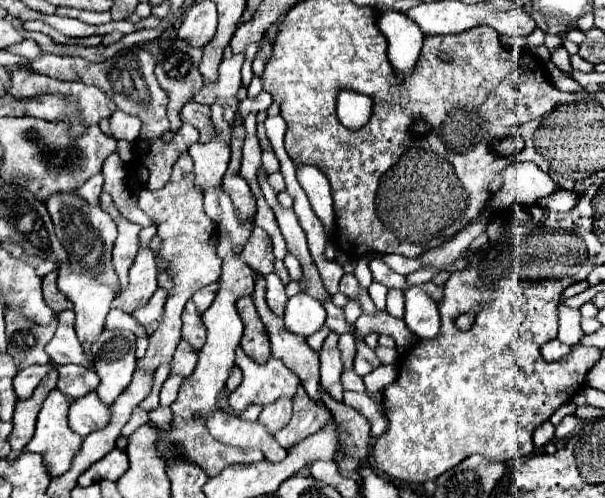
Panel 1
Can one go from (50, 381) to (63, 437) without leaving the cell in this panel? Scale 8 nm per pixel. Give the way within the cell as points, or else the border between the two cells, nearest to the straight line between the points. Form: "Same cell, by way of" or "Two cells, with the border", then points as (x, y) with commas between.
Two cells, with the border (23, 452), (26, 444), (34, 436), (37, 417), (42, 409), (44, 400), (57, 389)

